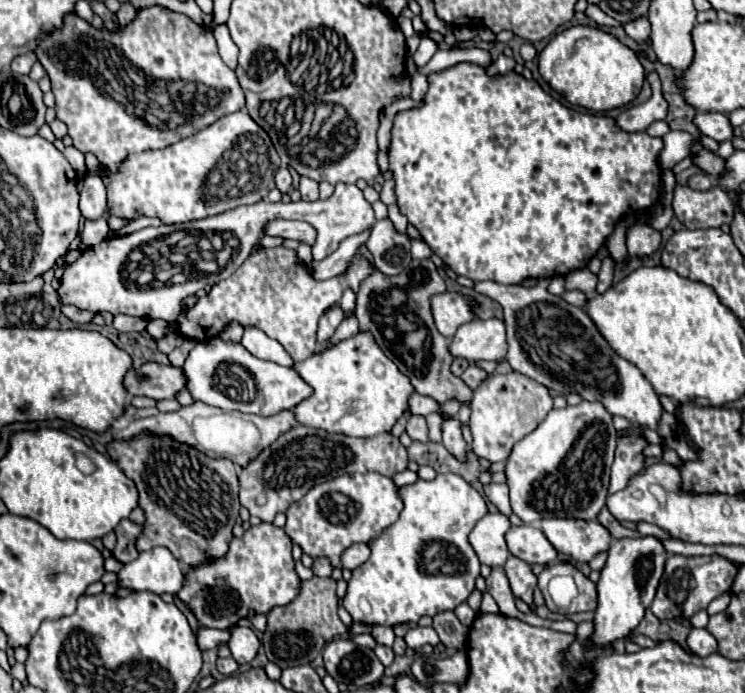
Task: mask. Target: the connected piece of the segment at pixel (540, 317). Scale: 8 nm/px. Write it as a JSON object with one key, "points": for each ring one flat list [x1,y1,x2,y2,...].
{"points":[[542,279,536,287,522,287,522,285,500,285,494,281,476,281,474,289,496,299,504,309,504,325,506,325,506,339,508,339,508,353,506,361,512,365,514,371,534,379,536,383,556,391,558,395,578,393,586,401,598,401,606,407,610,415,620,415,628,419,632,425,656,429,658,421,664,413,658,395,654,393,652,385,646,377,636,369,630,361,618,357,610,345,606,345,604,337,598,333,596,325,590,321,582,307,574,307,566,303,562,297,552,295,546,291,548,281]]}

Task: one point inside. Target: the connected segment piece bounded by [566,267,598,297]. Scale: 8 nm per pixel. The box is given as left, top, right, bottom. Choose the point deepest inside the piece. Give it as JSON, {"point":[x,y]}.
{"point":[577,279]}

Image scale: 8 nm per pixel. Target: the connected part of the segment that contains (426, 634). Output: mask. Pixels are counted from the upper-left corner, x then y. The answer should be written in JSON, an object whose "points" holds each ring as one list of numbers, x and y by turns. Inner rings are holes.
{"points":[[414,627,414,629,410,629,406,633,404,641,406,641,406,645,410,649,418,649,418,647,424,647,424,645,434,647,434,645,440,643,440,639,438,639,438,635,436,635,436,631,432,627]]}

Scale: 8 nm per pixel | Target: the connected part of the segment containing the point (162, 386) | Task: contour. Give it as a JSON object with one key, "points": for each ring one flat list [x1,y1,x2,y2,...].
{"points":[[144,363,130,369,124,375,124,389,130,395,144,395,152,399,174,399,180,389,184,389,186,379,182,377,180,367]]}

